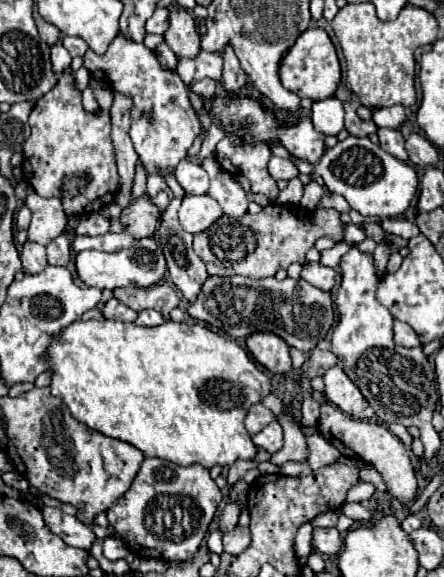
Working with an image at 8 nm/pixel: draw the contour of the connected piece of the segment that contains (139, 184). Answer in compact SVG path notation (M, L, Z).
M137 160L135 166L135 180L133 180L133 188L131 188L131 196L139 198L145 194L145 166L141 160Z

